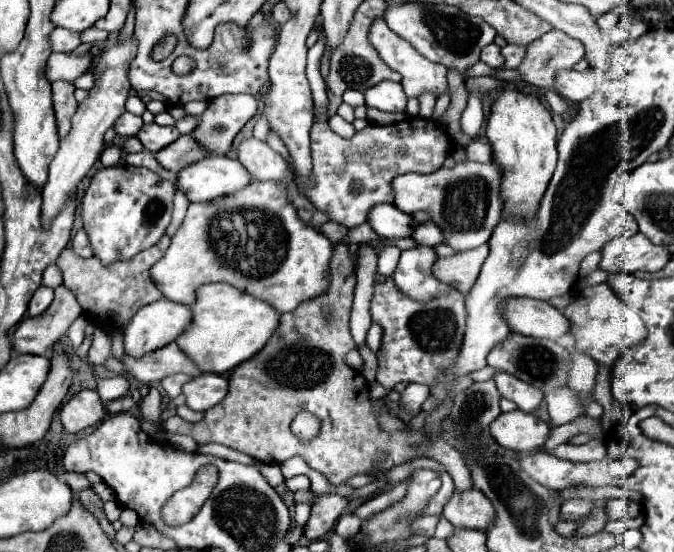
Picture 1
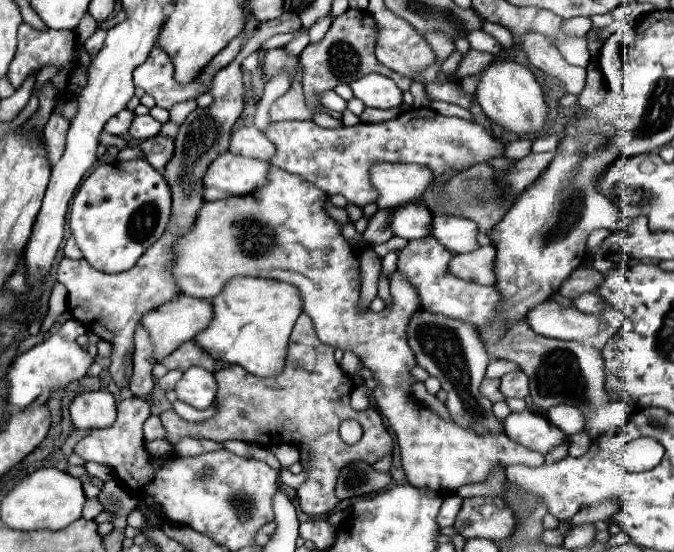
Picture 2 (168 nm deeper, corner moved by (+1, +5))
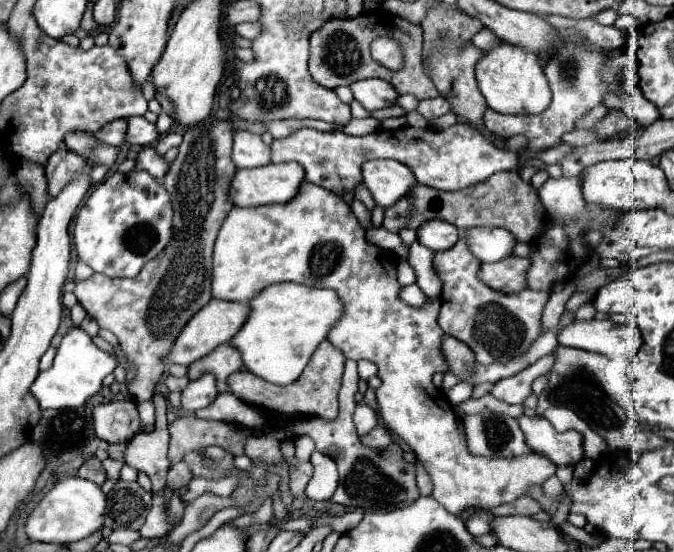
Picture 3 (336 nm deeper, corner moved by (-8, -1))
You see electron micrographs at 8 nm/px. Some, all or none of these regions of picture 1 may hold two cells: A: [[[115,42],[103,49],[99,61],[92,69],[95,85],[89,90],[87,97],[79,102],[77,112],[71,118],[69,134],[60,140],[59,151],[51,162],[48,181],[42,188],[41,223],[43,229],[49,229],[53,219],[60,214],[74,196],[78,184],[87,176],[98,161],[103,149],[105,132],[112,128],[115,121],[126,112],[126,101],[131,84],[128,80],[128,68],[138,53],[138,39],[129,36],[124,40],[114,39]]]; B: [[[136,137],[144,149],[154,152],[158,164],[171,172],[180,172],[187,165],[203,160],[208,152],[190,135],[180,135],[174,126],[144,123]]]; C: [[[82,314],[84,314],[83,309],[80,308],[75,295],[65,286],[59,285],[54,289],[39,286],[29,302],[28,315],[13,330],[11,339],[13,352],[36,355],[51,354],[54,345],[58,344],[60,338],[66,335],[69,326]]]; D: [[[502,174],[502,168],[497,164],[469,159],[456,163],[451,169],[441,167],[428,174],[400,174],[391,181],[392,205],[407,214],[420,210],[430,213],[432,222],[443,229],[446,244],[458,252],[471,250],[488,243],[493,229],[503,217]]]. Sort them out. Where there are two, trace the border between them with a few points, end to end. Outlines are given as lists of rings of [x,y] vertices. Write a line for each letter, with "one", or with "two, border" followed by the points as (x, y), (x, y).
A: one
B: two, border (179, 134), (173, 141), (159, 151), (154, 152)
C: two, border (54, 289), (50, 304), (41, 313), (27, 316)
D: one

